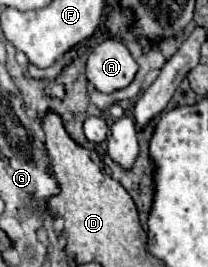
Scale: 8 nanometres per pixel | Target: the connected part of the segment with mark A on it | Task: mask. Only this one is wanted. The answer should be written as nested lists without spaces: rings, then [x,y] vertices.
[[[116,38],[100,42],[86,62],[86,78],[100,92],[126,88],[134,80],[136,72],[138,64],[130,56],[128,48]]]

